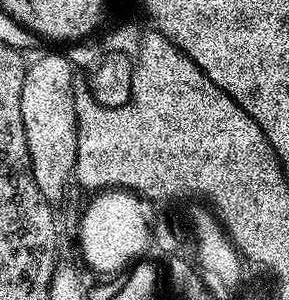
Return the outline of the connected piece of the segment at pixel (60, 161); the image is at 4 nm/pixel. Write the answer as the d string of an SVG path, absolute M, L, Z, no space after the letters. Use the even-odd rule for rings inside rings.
M40 56L27 65L22 86L22 122L30 150L34 182L50 202L57 202L68 188L76 170L76 107L72 82L74 64L64 56Z

